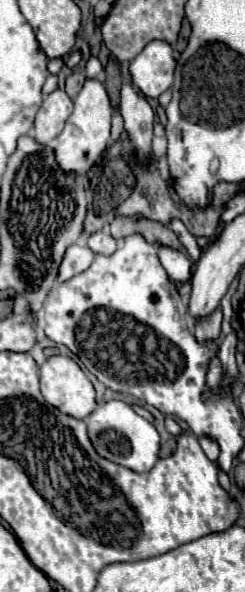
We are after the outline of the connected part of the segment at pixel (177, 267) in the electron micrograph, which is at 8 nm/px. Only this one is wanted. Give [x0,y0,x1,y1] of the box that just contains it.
[158,244,190,282]

